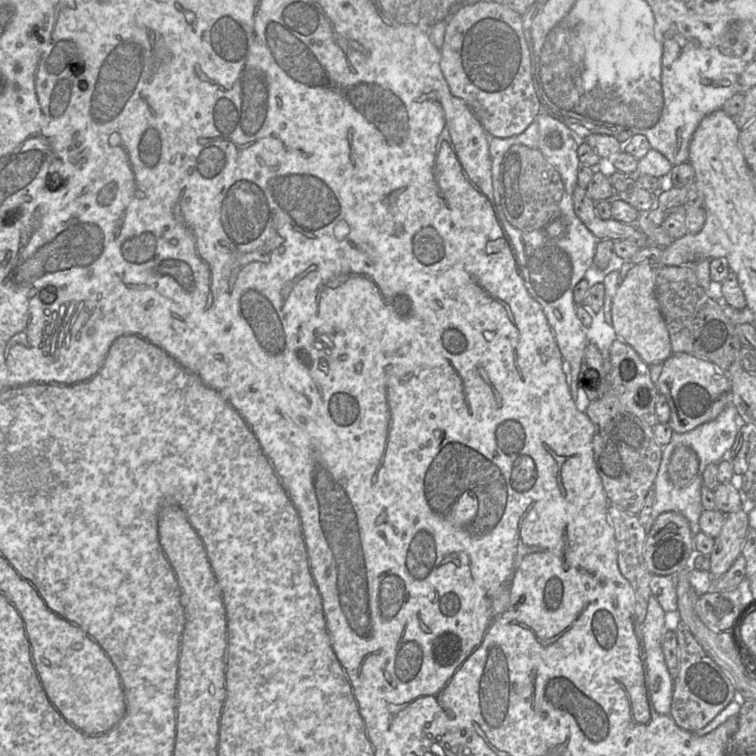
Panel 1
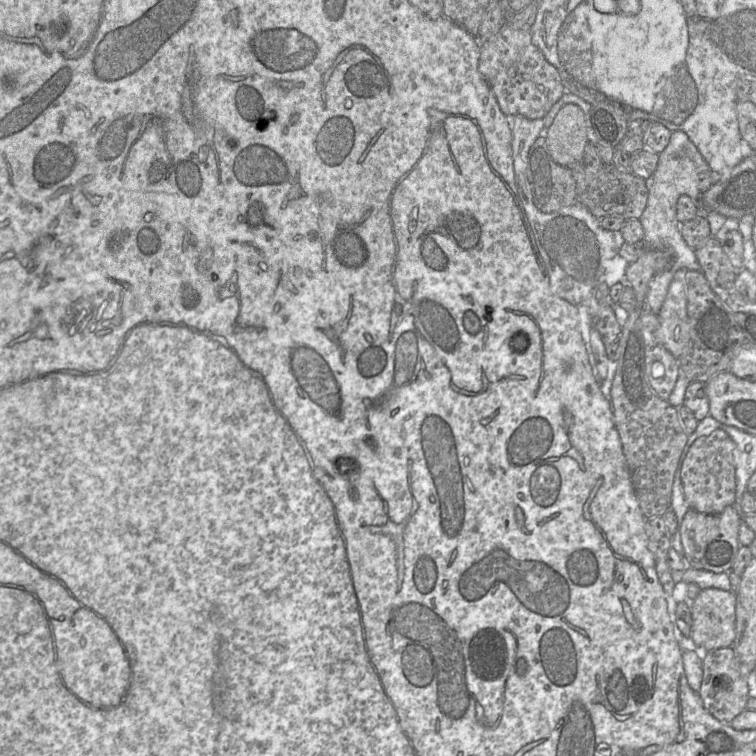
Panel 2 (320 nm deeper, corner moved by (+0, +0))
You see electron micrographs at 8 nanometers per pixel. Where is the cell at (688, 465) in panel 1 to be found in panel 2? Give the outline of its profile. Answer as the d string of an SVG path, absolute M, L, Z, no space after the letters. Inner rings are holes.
M722 429L700 436L690 446L681 466L681 481L691 509L704 513L722 512L736 503L736 469L733 460L735 443Z

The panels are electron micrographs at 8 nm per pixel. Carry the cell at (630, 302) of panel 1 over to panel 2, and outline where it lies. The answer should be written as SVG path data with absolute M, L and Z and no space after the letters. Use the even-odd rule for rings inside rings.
M680 269L675 273L663 305L657 314L659 328L656 338L676 358L681 356L689 337L687 285L684 281L686 271Z

